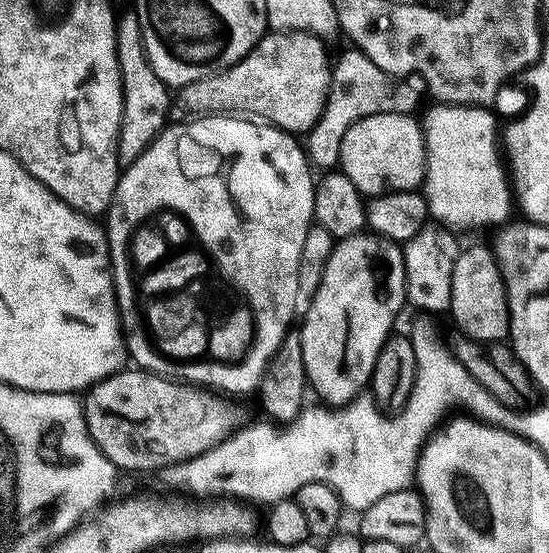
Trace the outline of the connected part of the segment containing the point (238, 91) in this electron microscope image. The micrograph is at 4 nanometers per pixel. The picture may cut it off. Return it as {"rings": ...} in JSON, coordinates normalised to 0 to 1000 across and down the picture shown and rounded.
{"rings":[[[492,56],[477,65],[454,96],[421,121],[375,136],[364,146],[322,159],[321,186],[341,201],[341,210],[430,208],[461,212],[495,230],[530,241],[563,241],[587,210],[594,172],[601,165],[605,107],[594,101],[596,80],[559,56]]]}

